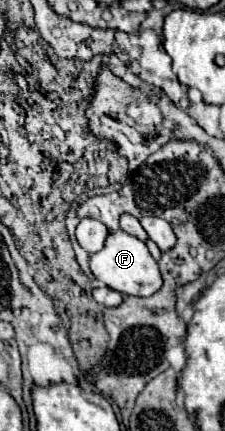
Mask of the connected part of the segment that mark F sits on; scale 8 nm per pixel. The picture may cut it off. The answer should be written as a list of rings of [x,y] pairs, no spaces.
[[[119,230],[111,232],[105,238],[103,250],[91,254],[89,258],[91,272],[97,280],[107,284],[111,290],[119,294],[129,294],[129,296],[151,296],[161,288],[161,274],[157,262],[151,258],[145,242],[137,240],[135,236]]]

